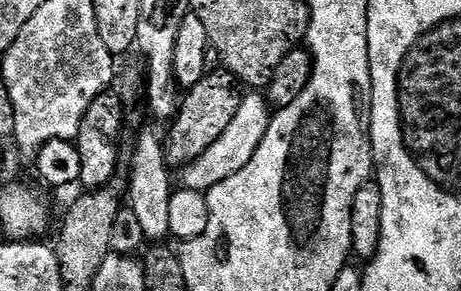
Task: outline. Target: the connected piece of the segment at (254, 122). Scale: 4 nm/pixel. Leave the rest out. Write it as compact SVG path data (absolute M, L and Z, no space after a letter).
M251 90L248 92L251 93L248 95L246 93L240 99L233 121L229 122L229 126L225 128L217 142L213 142L213 146L199 156L194 163L184 165L180 169L180 185L184 189L206 192L213 185L219 185L225 178L237 174L237 171L244 169L252 160L256 146L260 144L261 138L268 132L273 114L267 98L260 91Z

